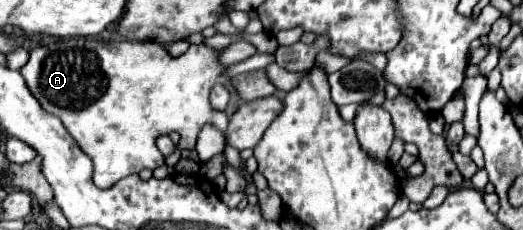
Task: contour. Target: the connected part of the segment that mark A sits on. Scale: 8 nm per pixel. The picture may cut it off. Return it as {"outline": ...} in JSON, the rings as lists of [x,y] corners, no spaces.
{"outline":[[[54,39],[32,49],[30,61],[20,69],[22,77],[28,81],[28,89],[40,101],[40,105],[48,113],[60,117],[80,149],[94,161],[94,183],[100,189],[114,185],[126,175],[162,165],[164,157],[156,147],[158,135],[168,135],[170,131],[188,131],[188,135],[192,135],[194,149],[200,127],[210,123],[226,137],[228,115],[226,111],[212,109],[208,99],[212,85],[228,83],[228,77],[222,77],[222,71],[224,67],[218,63],[218,51],[206,45],[190,45],[184,55],[172,59],[158,43],[96,39]]]}

